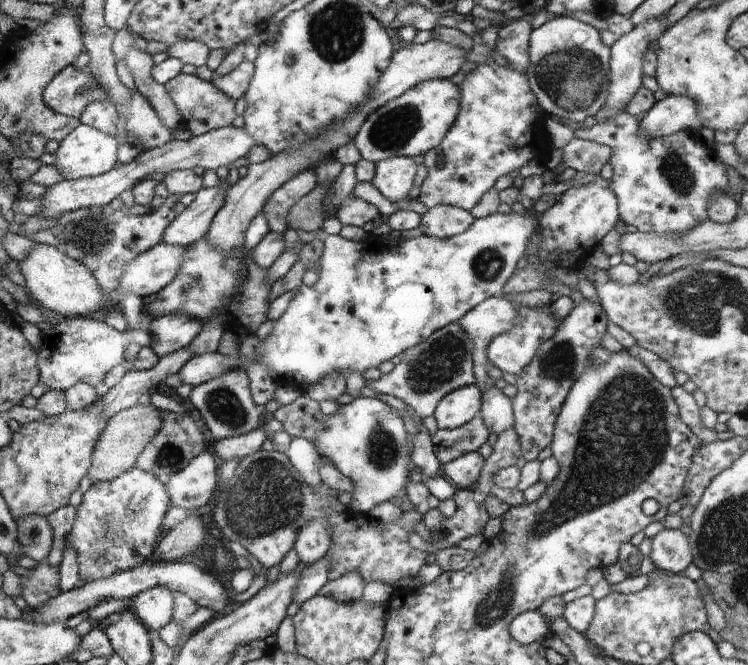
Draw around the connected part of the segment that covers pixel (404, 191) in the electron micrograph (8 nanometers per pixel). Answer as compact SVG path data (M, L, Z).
M390 157L375 164L370 186L375 186L390 202L408 199L418 166L412 157Z

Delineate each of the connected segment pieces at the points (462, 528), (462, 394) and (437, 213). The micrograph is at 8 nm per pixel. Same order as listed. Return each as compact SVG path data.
M477 488L455 489L456 512L451 517L442 517L438 510L423 515L424 526L430 530L430 551L436 550L436 532L448 536L448 544L482 533L489 516L484 507L486 494Z
M476 384L449 392L438 402L433 414L438 429L456 428L481 412L482 391Z
M436 205L421 215L417 226L422 235L430 235L437 239L449 239L470 228L475 218L470 211L452 205Z

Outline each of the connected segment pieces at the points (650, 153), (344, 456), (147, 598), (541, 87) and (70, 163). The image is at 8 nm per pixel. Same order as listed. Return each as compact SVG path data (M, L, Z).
M626 111L612 119L597 121L592 128L577 128L574 134L579 139L586 138L611 148L609 163L613 168L610 188L616 195L620 219L633 230L645 233L675 234L685 233L700 222L708 219L708 199L716 191L732 194L726 176L726 166L716 155L714 146L707 146L699 132L681 130L679 133L655 139L643 139L639 135L639 121Z
M354 397L352 402L340 405L335 414L326 415L323 420L316 429L313 443L324 461L332 463L352 481L350 506L353 512L368 515L378 504L392 501L405 491L413 464L406 445L408 433L396 409L375 397Z
M156 586L135 596L132 604L143 625L151 633L157 633L173 620L173 598L174 593L169 588Z
M558 16L529 34L530 66L527 81L537 104L546 115L558 116L567 122L582 122L603 107L608 98L611 50L601 39L600 31L593 26L566 16Z
M80 123L68 136L64 137L64 140L59 142L59 148L55 152L56 168L64 179L79 179L80 177L106 174L118 162L116 152L118 152L118 144L121 144L121 142L118 142L114 135Z

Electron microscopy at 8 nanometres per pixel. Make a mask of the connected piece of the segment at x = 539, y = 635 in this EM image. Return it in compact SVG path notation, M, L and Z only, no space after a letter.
M524 611L510 623L509 631L512 638L523 645L544 642L551 634L550 623L540 611Z

